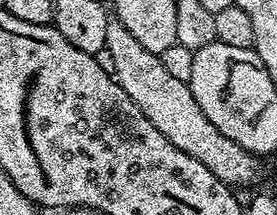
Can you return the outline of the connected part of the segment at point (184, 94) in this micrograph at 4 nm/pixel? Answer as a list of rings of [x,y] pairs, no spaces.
[[[114,19],[105,30],[105,43],[114,58],[115,82],[123,88],[125,95],[129,95],[129,99],[133,99],[133,103],[137,103],[137,107],[141,107],[141,115],[145,115],[145,119],[149,119],[149,123],[153,123],[153,127],[157,127],[157,131],[173,143],[173,147],[205,163],[217,179],[229,186],[251,185],[258,179],[260,158],[228,136],[221,135],[221,131],[205,119],[201,107],[197,107],[197,99],[193,99],[190,84],[177,79],[160,54],[145,51],[145,47],[141,47],[141,43],[137,43],[137,39],[133,39],[131,32],[125,28],[125,23]]]

